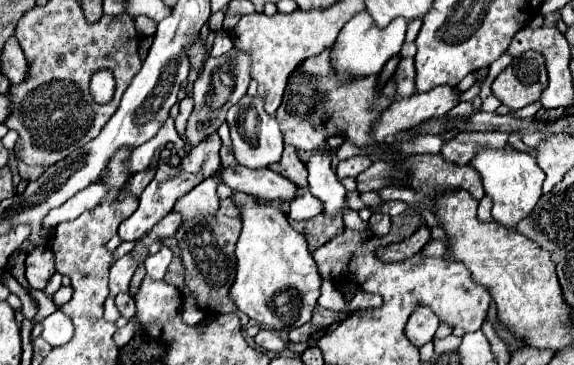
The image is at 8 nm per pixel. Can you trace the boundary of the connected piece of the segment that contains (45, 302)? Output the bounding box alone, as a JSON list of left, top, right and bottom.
[30,288,57,323]

